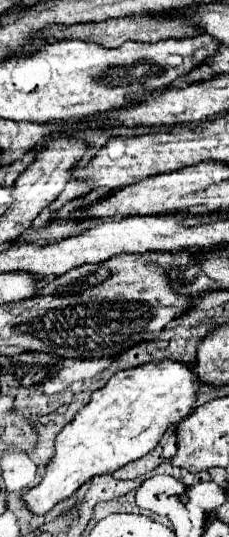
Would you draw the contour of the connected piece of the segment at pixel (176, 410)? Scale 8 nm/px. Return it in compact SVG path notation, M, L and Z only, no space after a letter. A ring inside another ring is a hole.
M172 359L144 363L112 375L102 389L92 393L90 403L82 407L72 423L56 437L56 455L46 465L42 481L24 493L28 509L44 515L90 477L112 473L144 457L158 445L170 425L176 425L194 409L200 385L202 381L196 377L192 365Z

